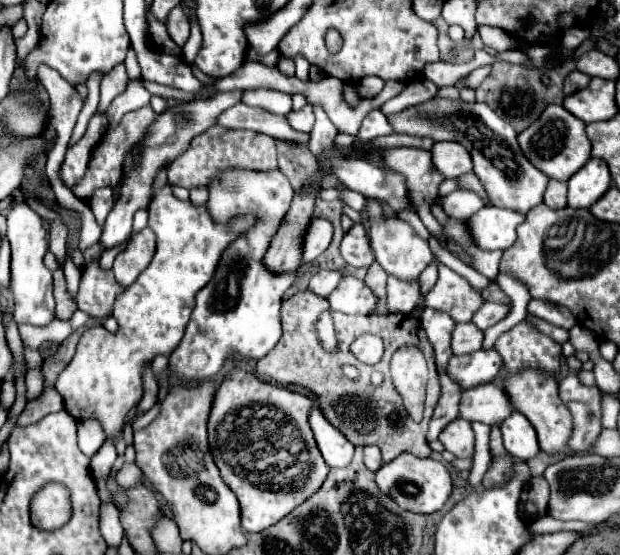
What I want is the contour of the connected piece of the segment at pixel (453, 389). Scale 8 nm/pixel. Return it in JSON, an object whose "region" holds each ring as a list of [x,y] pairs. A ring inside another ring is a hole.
{"region":[[[440,373],[440,383],[442,383],[442,397],[440,397],[436,411],[434,411],[434,417],[430,421],[428,441],[438,439],[440,431],[458,417],[458,405],[460,405],[462,389],[458,387],[458,383],[450,375],[444,375],[444,373]]]}

